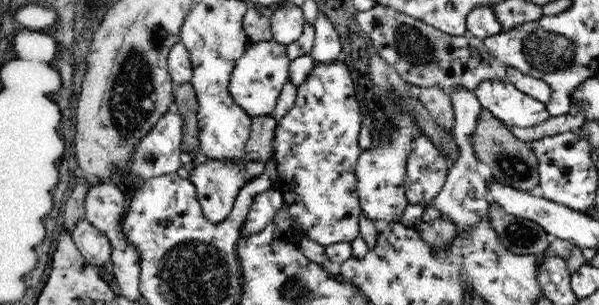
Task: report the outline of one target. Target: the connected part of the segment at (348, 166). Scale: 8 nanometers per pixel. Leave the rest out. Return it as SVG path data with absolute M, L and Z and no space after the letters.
M342 58L326 64L316 63L308 79L297 88L294 108L290 108L290 112L276 122L272 146L278 176L272 182L272 188L282 193L293 223L302 228L310 240L323 247L337 242L352 242L360 237L361 210L355 175L355 166L363 151L358 143L360 124L360 104L354 97L350 69Z

